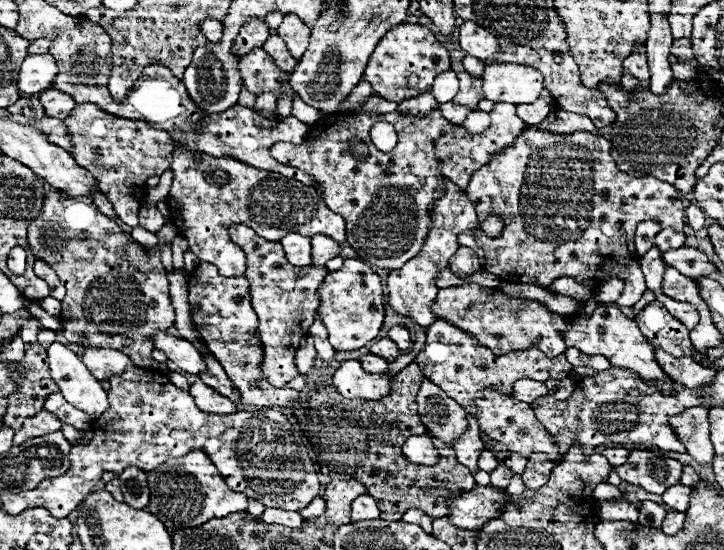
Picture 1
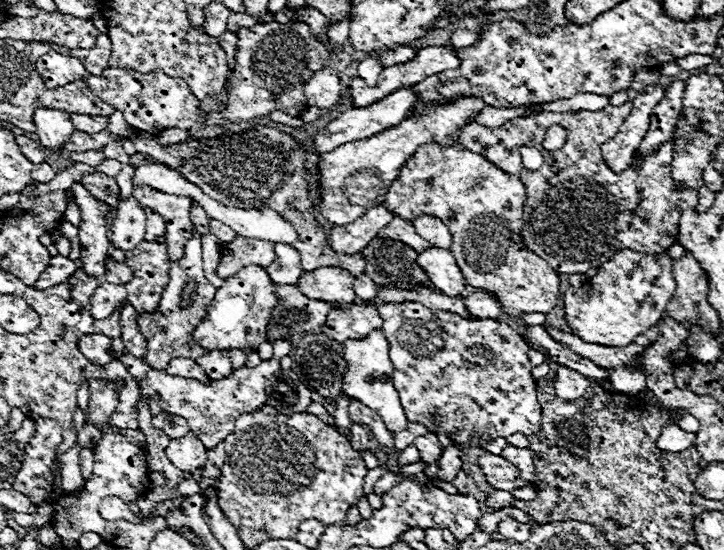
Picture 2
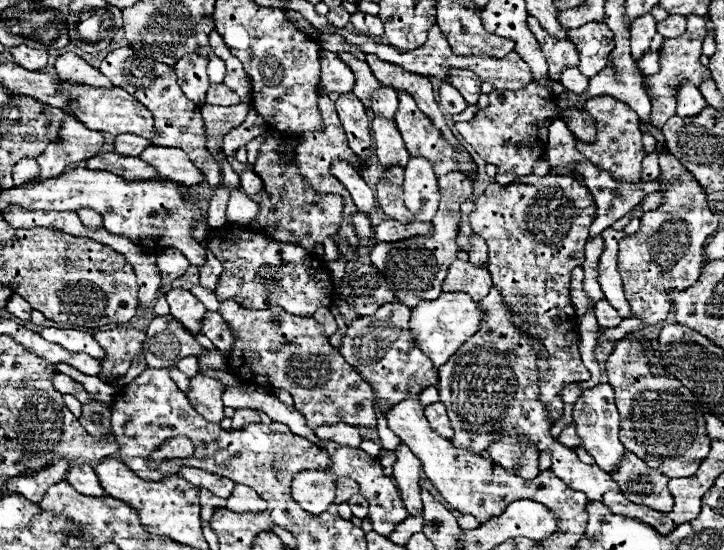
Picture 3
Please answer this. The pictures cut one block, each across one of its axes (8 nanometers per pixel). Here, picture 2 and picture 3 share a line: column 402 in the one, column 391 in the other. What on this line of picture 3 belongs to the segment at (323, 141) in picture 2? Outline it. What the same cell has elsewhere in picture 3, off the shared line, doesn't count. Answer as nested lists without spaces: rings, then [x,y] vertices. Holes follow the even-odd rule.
[[[380,86],[378,90],[372,92],[372,106],[370,106],[372,114],[394,120],[396,108],[398,108],[398,96],[396,96],[396,92],[392,88]]]

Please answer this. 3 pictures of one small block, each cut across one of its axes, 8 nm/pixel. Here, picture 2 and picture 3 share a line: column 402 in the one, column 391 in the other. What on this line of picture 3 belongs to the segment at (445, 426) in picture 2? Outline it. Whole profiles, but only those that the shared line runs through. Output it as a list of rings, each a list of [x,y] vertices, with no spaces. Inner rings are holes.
[[[402,302],[382,304],[374,316],[360,316],[352,320],[340,346],[344,360],[356,368],[376,392],[376,402],[382,414],[386,414],[394,404],[406,400],[408,394],[420,394],[424,388],[438,384],[438,370],[434,368],[432,360],[414,344],[408,322],[410,308],[406,308]]]

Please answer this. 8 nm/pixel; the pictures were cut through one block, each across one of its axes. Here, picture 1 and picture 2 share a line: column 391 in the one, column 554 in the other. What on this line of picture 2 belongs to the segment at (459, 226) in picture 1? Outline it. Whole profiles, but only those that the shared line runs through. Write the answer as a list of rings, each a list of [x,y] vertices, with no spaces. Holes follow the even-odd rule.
[[[456,142],[452,146],[426,144],[418,148],[414,156],[402,166],[398,180],[390,186],[384,206],[404,220],[414,220],[418,214],[432,214],[440,218],[450,228],[452,234],[450,252],[456,258],[456,264],[462,268],[466,284],[478,290],[494,292],[502,304],[502,310],[510,316],[518,316],[520,312],[550,312],[556,306],[560,294],[558,274],[540,256],[528,252],[522,246],[520,230],[524,218],[522,210],[524,200],[526,188],[516,176],[502,172],[484,156],[474,154],[472,150]]]

